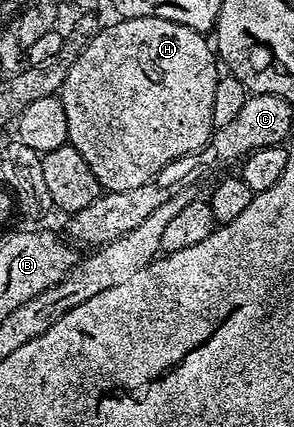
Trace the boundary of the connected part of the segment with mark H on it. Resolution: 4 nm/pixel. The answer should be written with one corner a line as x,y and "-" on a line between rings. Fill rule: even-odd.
136,17
135,19
119,18
118,23
111,27
103,26
96,37
76,57
76,65
68,69
68,77
64,81
60,98
64,105
64,113
68,116
68,141
88,161
92,173
96,173
96,181
100,181
103,192
109,191
139,191
143,190
146,182
154,181
161,170
169,162
177,158
185,159
202,151
215,131
212,121
212,100
216,94
216,81
220,74
220,63
216,58
215,48
203,32
188,29
188,25
176,25
176,21
164,21
160,17

